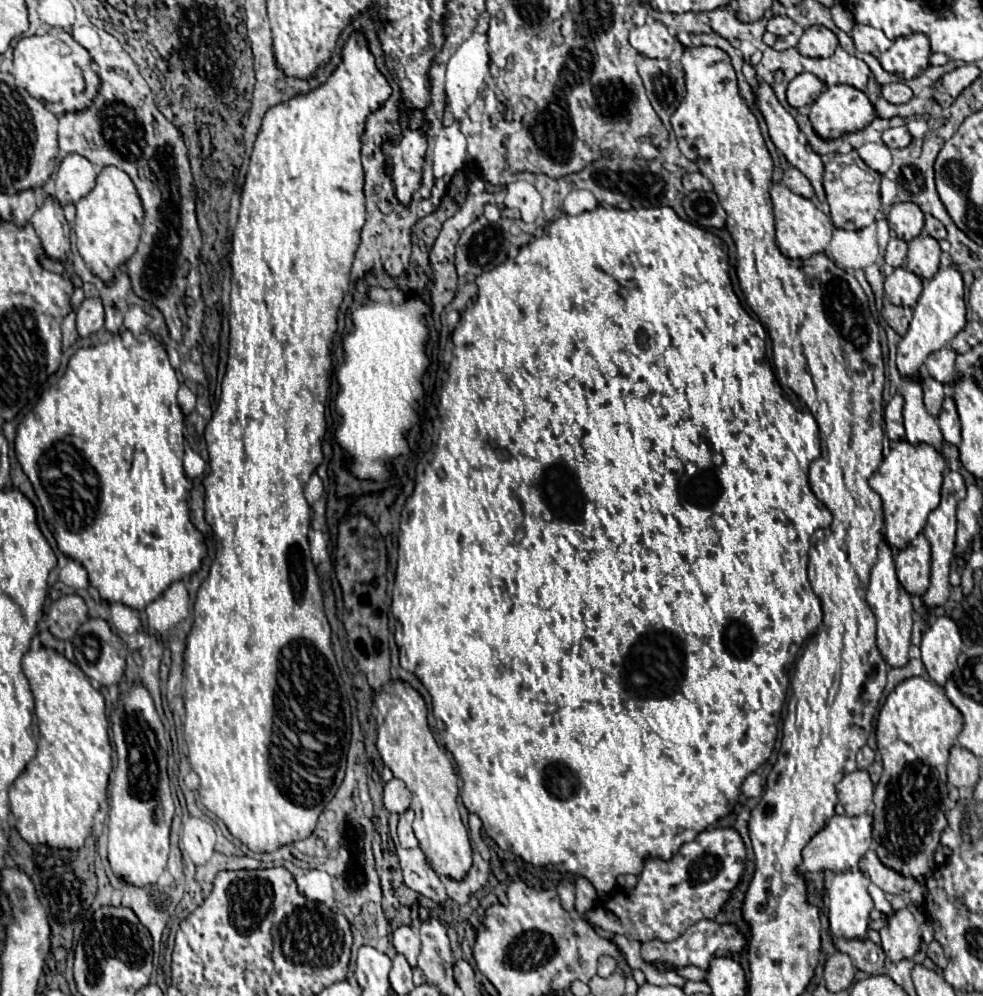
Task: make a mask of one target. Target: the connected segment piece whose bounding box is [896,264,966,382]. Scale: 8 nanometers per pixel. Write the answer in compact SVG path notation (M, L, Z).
M950 264L948 268L940 268L932 280L924 282L924 290L914 308L914 318L910 322L910 328L898 344L898 354L896 354L898 372L904 378L920 382L920 368L926 362L928 354L934 350L946 348L950 340L964 328L964 324L966 324L964 284L962 284L960 272Z

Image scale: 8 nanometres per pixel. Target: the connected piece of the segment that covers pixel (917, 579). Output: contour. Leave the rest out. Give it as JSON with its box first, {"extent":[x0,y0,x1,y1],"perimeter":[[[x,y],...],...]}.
{"extent":[894,534,930,596],"perimeter":[[[918,534],[916,540],[902,552],[894,556],[898,582],[908,594],[922,596],[930,586],[930,544],[924,534]]]}

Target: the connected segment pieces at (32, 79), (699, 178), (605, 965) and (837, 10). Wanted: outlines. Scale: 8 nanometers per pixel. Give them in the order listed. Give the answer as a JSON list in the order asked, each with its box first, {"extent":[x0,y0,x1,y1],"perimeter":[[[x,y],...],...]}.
[{"extent":[14,32,100,116],"perimeter":[[[46,32],[42,36],[20,38],[14,46],[14,70],[18,88],[24,88],[30,96],[44,102],[54,116],[66,112],[82,112],[92,106],[100,90],[100,76],[92,68],[92,58],[68,32]]]},{"extent":[682,172,712,192],"perimeter":[[[696,172],[696,174],[684,174],[682,182],[684,182],[684,188],[686,188],[688,192],[692,192],[692,190],[710,192],[710,190],[712,190],[710,180],[708,180],[704,174],[700,174],[700,172]]]},{"extent":[598,956,616,976],"perimeter":[[[602,956],[600,960],[598,960],[598,974],[600,976],[610,976],[612,972],[616,970],[616,960],[612,958],[612,956]]]},{"extent":[832,6,854,34],"perimeter":[[[834,6],[832,8],[832,20],[834,20],[834,24],[840,28],[840,30],[844,30],[846,34],[850,34],[852,32],[852,28],[854,28],[854,16],[852,16],[852,12],[846,8],[846,6]]]}]

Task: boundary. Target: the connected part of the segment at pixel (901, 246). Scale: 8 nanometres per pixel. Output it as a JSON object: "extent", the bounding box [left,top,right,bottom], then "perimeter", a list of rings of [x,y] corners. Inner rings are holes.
{"extent":[886,236,908,268],"perimeter":[[[896,236],[890,238],[888,242],[888,248],[886,248],[886,264],[890,264],[892,268],[900,268],[900,266],[906,266],[906,250],[908,250],[908,244],[904,240],[898,240]]]}

